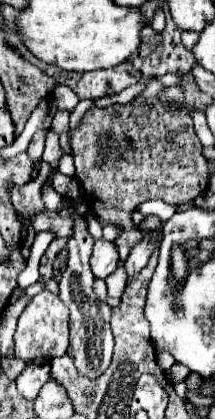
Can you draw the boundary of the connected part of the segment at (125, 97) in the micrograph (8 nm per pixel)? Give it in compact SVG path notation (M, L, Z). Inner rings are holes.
M142 77L137 83L133 84L131 87L128 87L119 93L115 93L114 95L94 100L93 106L97 108L104 108L110 105L114 105L116 103L130 103L134 99L136 99L138 95L142 94L150 79L151 77Z

